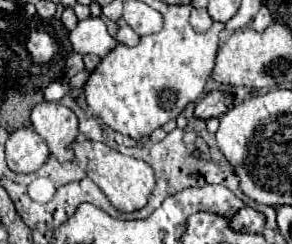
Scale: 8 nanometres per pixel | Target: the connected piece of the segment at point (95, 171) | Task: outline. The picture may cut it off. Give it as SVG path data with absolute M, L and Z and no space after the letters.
M74 141L72 143L72 149L76 153L76 161L78 165L86 171L86 175L104 191L104 195L108 197L108 201L118 209L118 211L124 211L124 213L130 213L130 211L136 211L136 209L142 209L154 189L154 171L152 167L142 161L142 159L134 159L134 157L128 157L128 155L122 155L120 151L114 151L110 149L108 145L104 143L98 143L98 141Z

